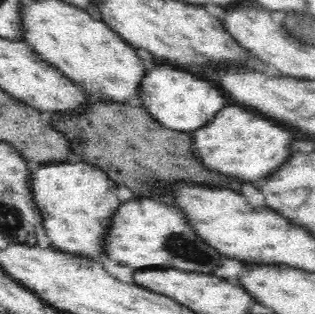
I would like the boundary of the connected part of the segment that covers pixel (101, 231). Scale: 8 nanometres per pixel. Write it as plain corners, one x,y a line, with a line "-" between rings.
73,159
62,163
50,162
38,164
28,161
32,170
32,190
34,200
44,216
45,233
52,241
52,247
56,250
66,252
75,256
82,256
81,253
92,255
106,255
106,237
110,233
110,225
117,217
117,211
121,209
120,200
116,196
118,184
109,178
100,168
94,167
86,162
76,162

